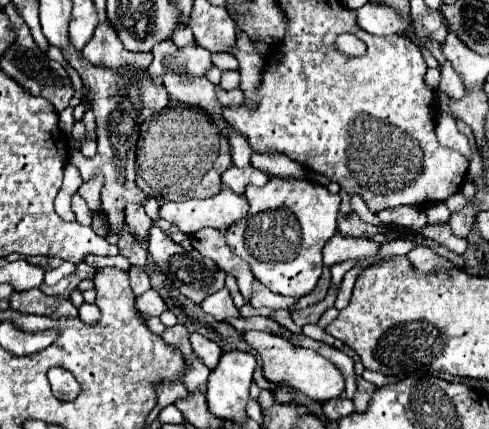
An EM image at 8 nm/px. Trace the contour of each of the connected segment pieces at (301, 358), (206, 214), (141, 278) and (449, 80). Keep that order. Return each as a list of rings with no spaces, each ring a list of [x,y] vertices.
[[[247,331],[245,333],[245,341],[257,349],[257,353],[263,359],[263,373],[269,381],[277,383],[277,385],[287,385],[295,391],[301,391],[303,395],[315,399],[315,401],[329,401],[333,397],[339,397],[345,391],[345,383],[343,383],[343,375],[341,371],[327,361],[325,357],[321,357],[319,353],[311,351],[311,349],[303,349],[303,347],[295,347],[293,343],[289,343],[283,337],[271,335],[271,333],[261,333],[261,331]]]
[[[223,187],[211,199],[189,199],[177,203],[169,201],[159,209],[159,217],[177,225],[185,235],[191,235],[203,227],[225,231],[231,223],[243,219],[247,211],[247,199],[229,187]]]
[[[131,265],[131,269],[129,269],[129,271],[133,271],[133,275],[131,275],[131,289],[135,291],[135,295],[145,293],[145,291],[151,287],[147,273],[145,273],[143,269],[135,267],[135,265]]]
[[[445,61],[445,63],[441,65],[439,89],[441,89],[443,93],[447,93],[449,97],[453,97],[453,99],[459,99],[459,97],[463,95],[463,91],[465,91],[461,77],[455,73],[455,69],[453,69],[453,65],[451,65],[449,61]]]

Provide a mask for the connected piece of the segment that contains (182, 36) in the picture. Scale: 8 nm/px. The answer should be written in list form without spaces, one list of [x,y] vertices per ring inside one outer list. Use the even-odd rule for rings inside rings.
[[[177,25],[177,27],[173,29],[171,39],[173,39],[177,45],[185,45],[187,41],[193,41],[193,33],[191,33],[191,29],[187,29],[187,25]]]

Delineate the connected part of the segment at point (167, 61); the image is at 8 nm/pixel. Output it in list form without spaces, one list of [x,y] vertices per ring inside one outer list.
[[[163,41],[155,47],[153,55],[155,55],[155,59],[149,67],[149,73],[159,81],[161,81],[163,69],[173,69],[183,75],[201,77],[213,65],[211,53],[197,43],[177,47],[173,41]]]

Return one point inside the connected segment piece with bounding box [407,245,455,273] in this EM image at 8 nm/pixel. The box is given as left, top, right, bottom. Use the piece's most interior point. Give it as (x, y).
(422, 258)

